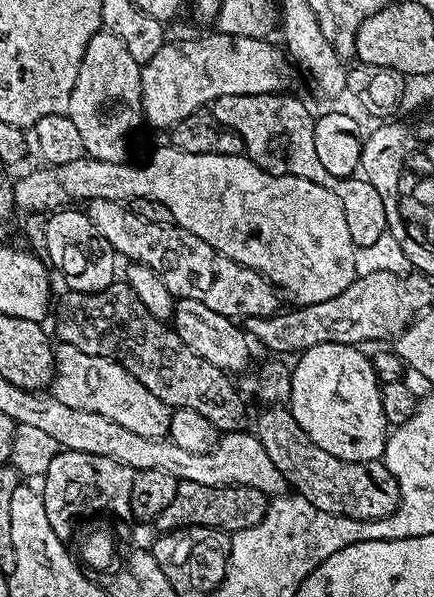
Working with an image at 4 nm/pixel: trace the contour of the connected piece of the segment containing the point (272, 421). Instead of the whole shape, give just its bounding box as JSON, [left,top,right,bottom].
[252,406,400,519]

